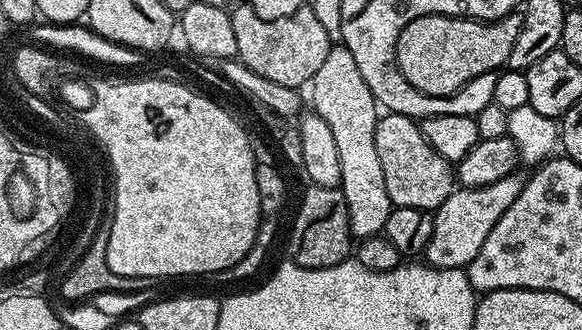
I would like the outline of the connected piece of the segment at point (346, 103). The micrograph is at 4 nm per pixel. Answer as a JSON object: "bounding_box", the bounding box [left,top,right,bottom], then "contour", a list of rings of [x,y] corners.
{"bounding_box":[310,44,393,239],"contour":[[[343,44],[333,45],[328,51],[326,60],[322,60],[322,68],[313,76],[310,83],[312,89],[312,102],[315,113],[319,114],[326,124],[330,124],[330,132],[334,132],[334,144],[338,144],[338,164],[340,165],[340,185],[338,189],[344,193],[348,219],[352,229],[353,239],[377,237],[383,231],[386,220],[393,210],[390,196],[386,192],[386,179],[382,176],[382,163],[378,161],[378,148],[374,144],[374,132],[378,121],[378,103],[376,97],[366,88],[358,66],[354,64],[354,56],[350,56],[348,49]]]}

